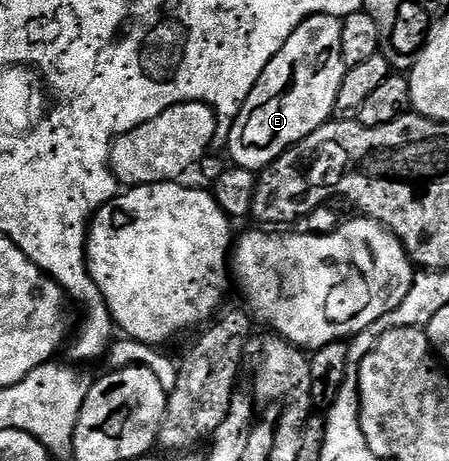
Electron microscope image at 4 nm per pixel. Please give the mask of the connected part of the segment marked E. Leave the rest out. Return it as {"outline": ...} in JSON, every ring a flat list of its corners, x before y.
{"outline":[[311,16,306,18,290,34,286,46,274,54,274,58,262,70,254,90,246,98,234,126,226,141,228,152,232,155,231,163,238,168,249,168,259,173,261,168,273,164,287,148,293,148,300,140,305,140,314,130,321,128,334,116,334,102,338,98,338,90,342,86,345,74,342,58,342,26,338,16]]}

